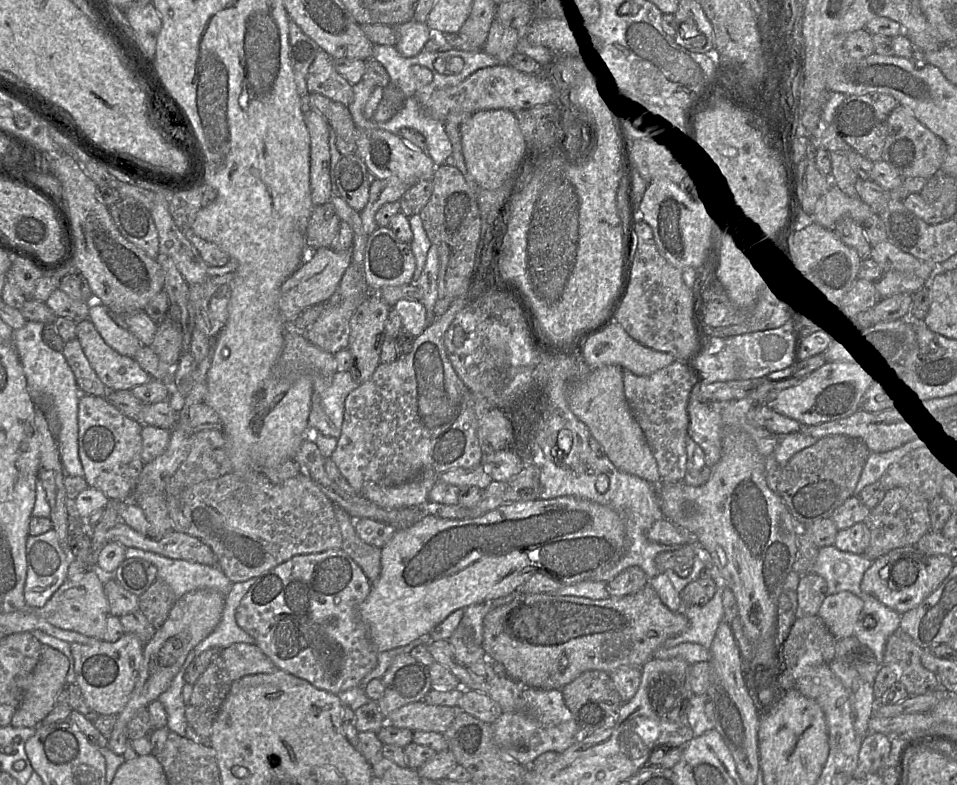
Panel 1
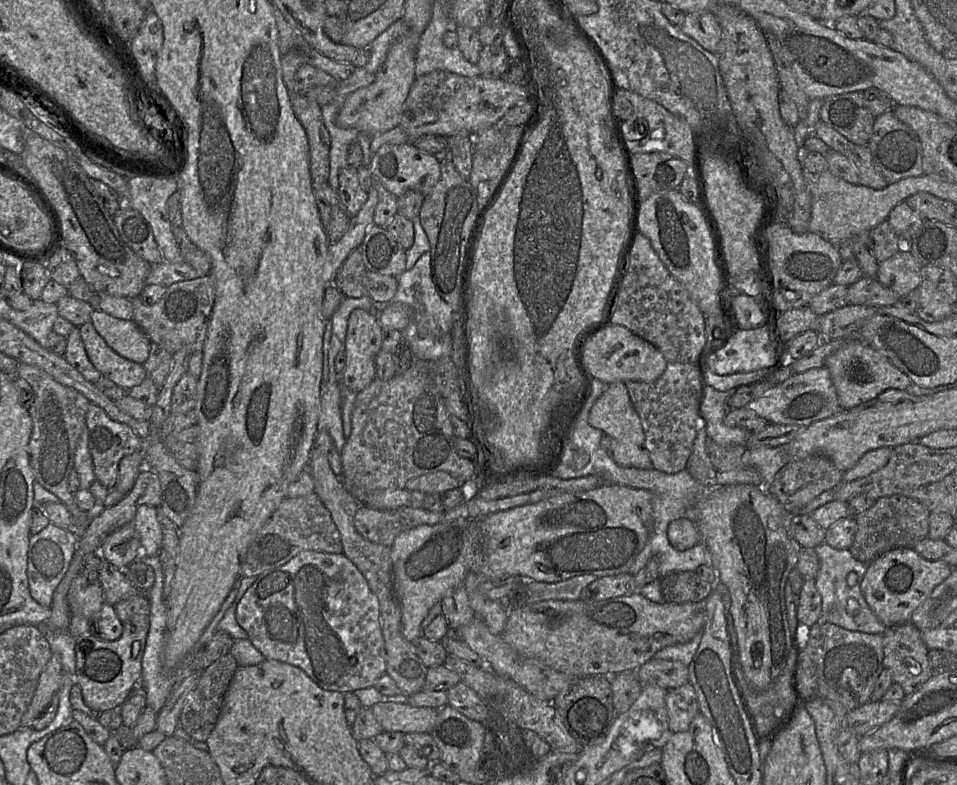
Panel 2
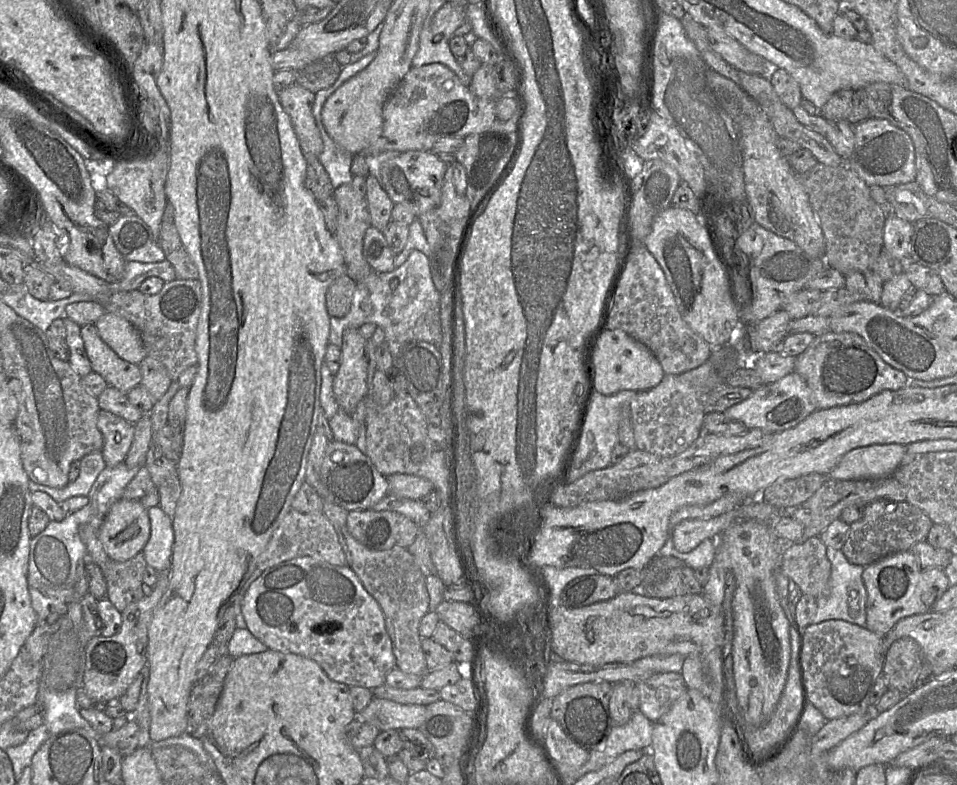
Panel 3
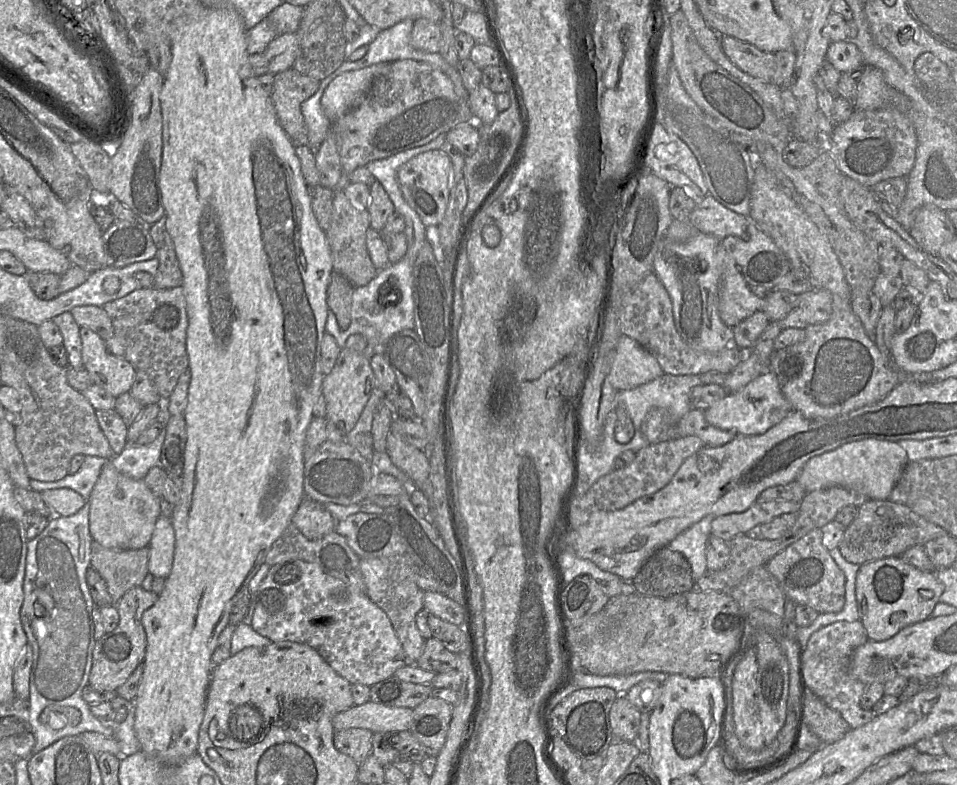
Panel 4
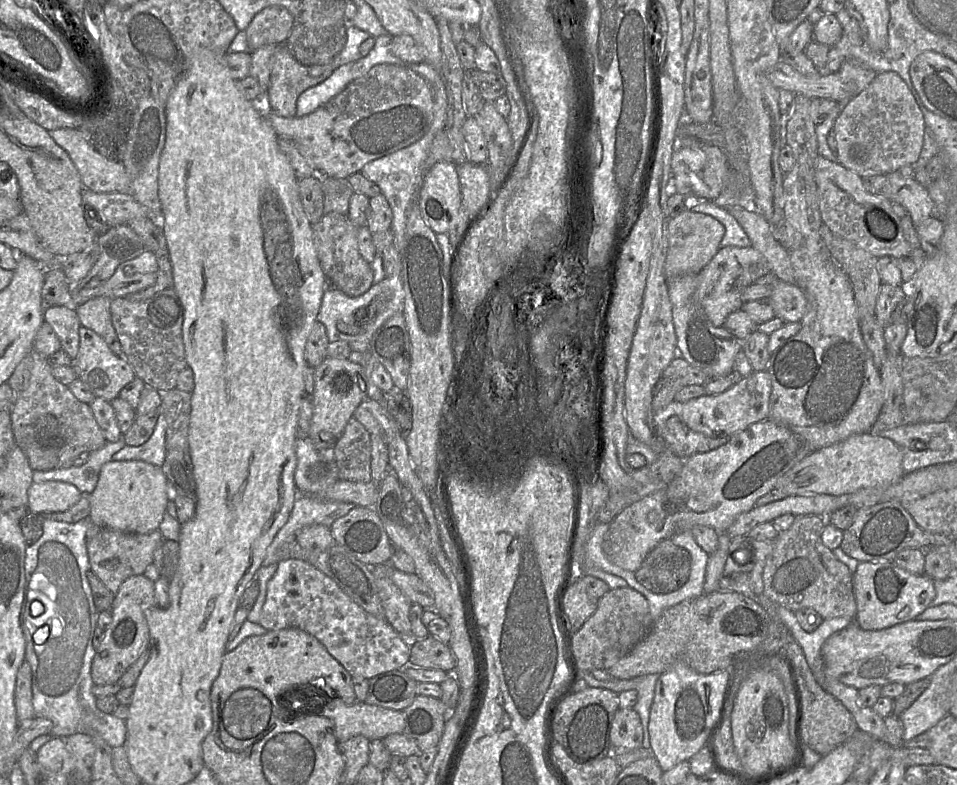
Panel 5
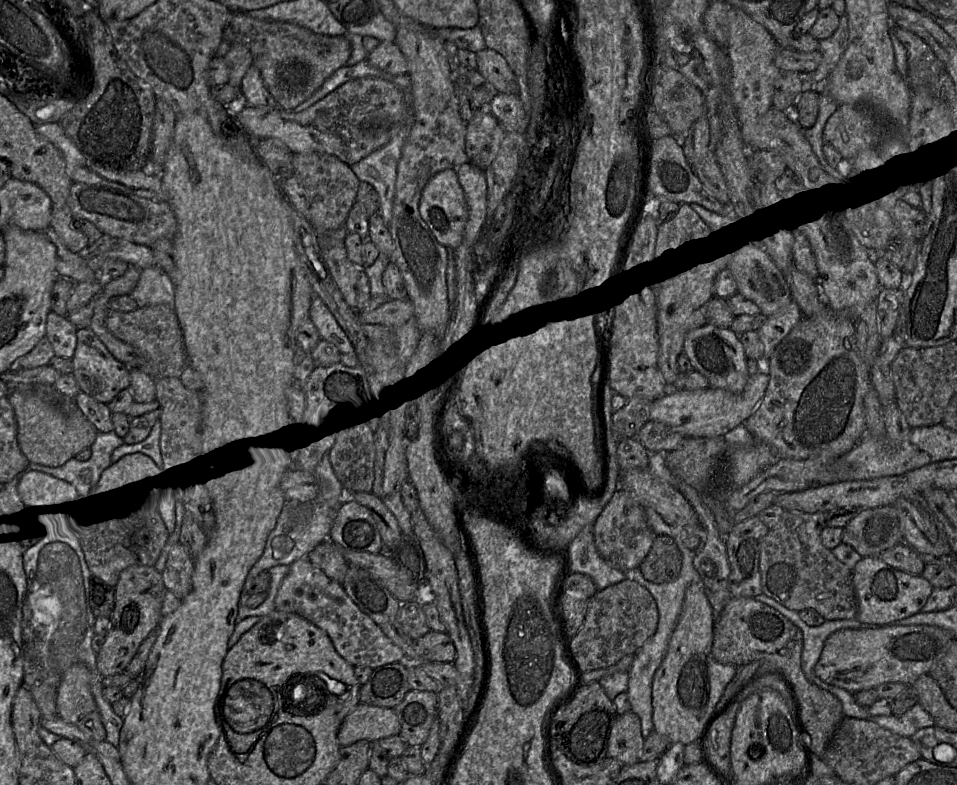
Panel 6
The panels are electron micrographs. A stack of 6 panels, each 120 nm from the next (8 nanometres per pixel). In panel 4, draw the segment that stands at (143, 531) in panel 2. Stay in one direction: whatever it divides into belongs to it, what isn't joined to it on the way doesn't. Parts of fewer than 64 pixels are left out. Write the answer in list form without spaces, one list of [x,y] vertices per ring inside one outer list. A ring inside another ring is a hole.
[[[157,518],[149,546],[148,571],[154,577],[166,579],[171,572],[175,533],[171,518]]]

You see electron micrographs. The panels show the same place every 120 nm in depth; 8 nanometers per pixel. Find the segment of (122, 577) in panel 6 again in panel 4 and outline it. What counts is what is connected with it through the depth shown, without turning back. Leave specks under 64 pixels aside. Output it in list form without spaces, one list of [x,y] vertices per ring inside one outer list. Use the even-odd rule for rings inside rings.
[[[138,586],[127,591],[116,604],[119,614],[118,626],[97,640],[93,649],[88,685],[94,690],[99,692],[117,690],[144,661],[147,639],[141,618],[143,612],[153,606],[158,598],[158,594]]]

